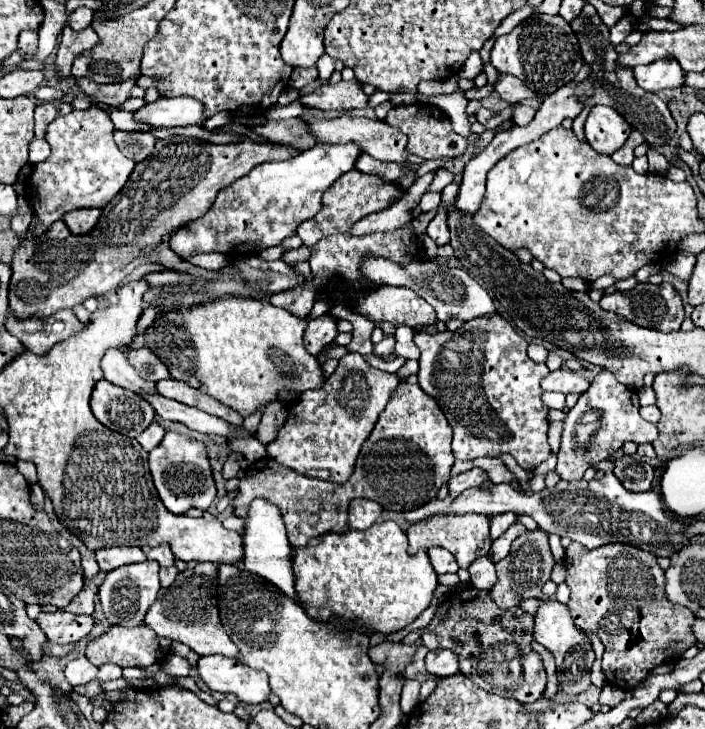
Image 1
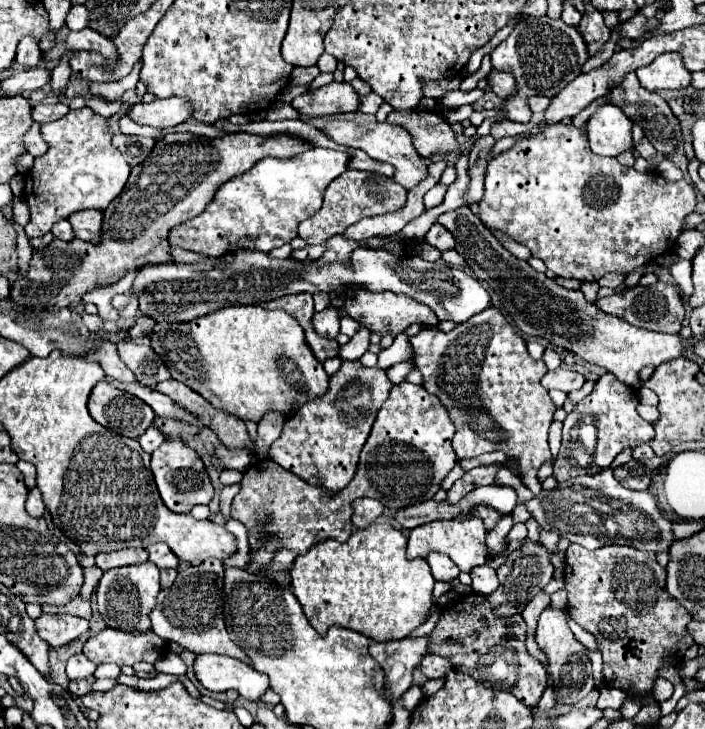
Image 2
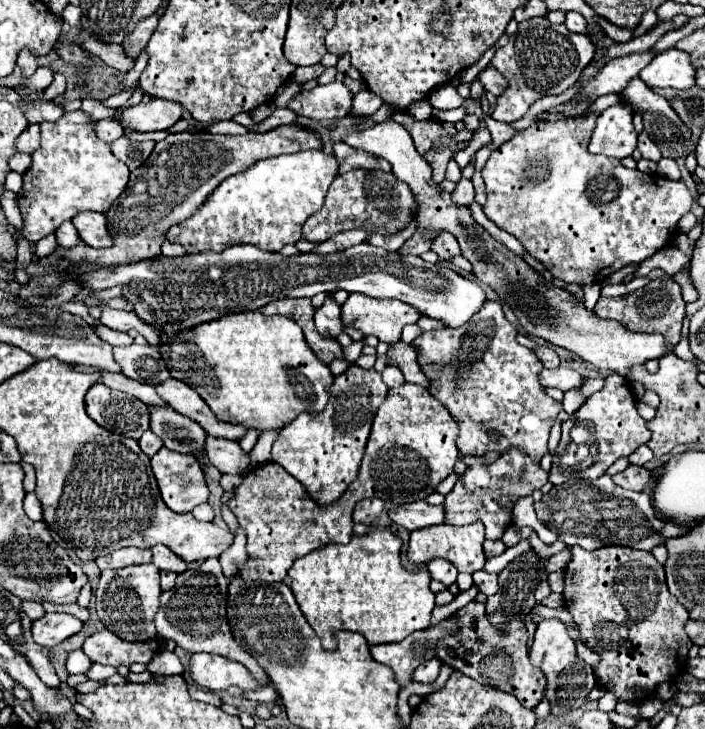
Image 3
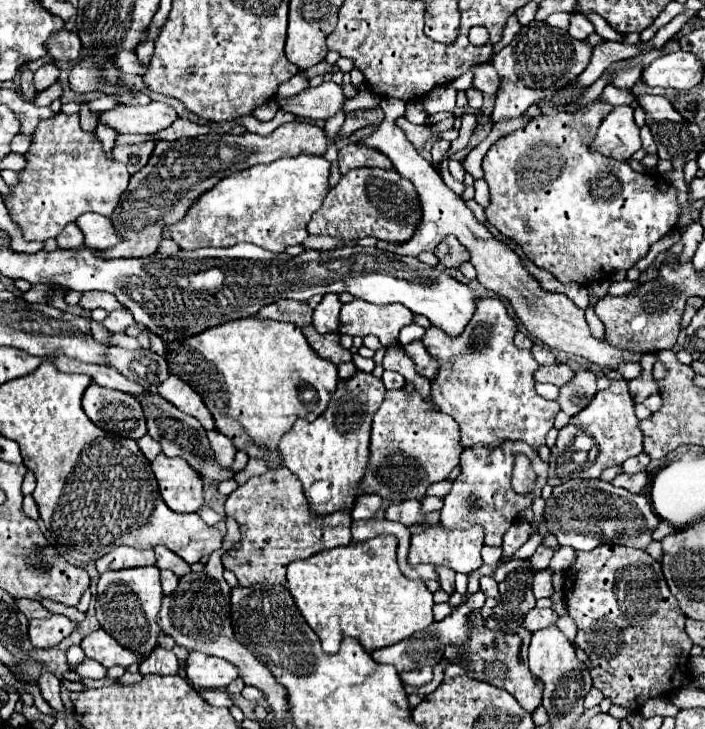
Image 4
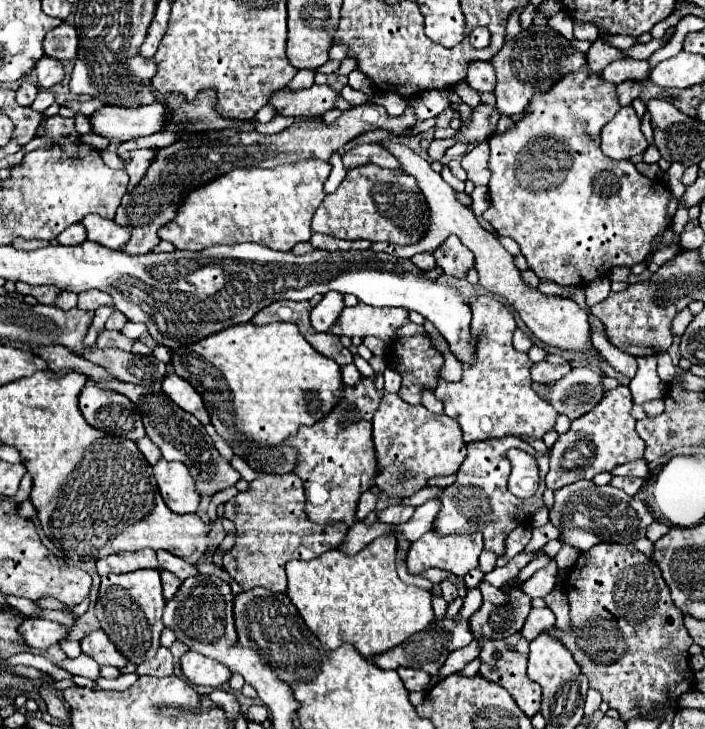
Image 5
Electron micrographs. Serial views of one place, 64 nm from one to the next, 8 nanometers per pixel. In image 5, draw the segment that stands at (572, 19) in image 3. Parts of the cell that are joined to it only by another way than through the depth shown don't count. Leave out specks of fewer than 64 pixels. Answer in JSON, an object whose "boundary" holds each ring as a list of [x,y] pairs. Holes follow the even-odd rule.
{"boundary":[[[574,24],[574,36],[576,36],[576,40],[594,42],[600,34],[598,34],[598,28],[596,26],[590,26],[590,24]]]}

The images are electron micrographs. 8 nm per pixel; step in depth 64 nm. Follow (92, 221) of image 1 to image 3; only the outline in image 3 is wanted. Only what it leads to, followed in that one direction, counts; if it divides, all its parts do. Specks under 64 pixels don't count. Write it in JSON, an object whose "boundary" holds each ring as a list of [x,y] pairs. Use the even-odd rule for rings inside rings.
{"boundary":[[[80,212],[80,216],[76,216],[72,220],[72,224],[76,226],[80,238],[88,246],[92,246],[92,248],[112,246],[112,236],[108,234],[104,214],[100,214],[100,212]]]}

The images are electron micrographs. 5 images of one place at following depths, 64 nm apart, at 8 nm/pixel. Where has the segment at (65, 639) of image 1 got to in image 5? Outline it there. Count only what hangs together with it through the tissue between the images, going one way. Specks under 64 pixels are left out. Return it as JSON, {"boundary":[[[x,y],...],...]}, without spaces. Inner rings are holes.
{"boundary":[[[26,618],[18,632],[22,634],[24,644],[28,644],[30,648],[48,648],[52,644],[56,644],[58,640],[62,640],[66,636],[66,628],[60,626],[58,622],[50,622],[44,618]]]}

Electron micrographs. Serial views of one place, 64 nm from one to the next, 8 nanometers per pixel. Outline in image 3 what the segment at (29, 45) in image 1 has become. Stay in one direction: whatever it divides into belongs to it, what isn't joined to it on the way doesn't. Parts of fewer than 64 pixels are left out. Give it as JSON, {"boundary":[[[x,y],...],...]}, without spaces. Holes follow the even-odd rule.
{"boundary":[[[20,52],[20,56],[18,56],[18,66],[20,66],[20,70],[22,70],[22,74],[28,78],[28,76],[32,76],[32,72],[36,70],[36,56],[34,54],[30,54],[30,52]]]}

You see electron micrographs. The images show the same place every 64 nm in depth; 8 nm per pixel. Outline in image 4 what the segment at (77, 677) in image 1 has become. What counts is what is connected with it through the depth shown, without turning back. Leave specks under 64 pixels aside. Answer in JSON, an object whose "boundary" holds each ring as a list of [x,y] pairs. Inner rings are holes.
{"boundary":[[[74,644],[74,646],[70,646],[70,648],[66,650],[66,656],[68,656],[68,666],[72,668],[72,664],[74,664],[74,666],[80,664],[86,654],[84,654],[84,650],[82,650],[78,644]]]}

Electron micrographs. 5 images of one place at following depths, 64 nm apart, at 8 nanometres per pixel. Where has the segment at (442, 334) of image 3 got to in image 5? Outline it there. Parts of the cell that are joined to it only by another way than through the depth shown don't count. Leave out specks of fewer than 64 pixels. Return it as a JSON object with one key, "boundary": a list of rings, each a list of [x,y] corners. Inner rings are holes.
{"boundary":[[[470,296],[468,306],[472,308],[472,336],[478,340],[478,362],[476,366],[464,366],[464,376],[460,382],[450,384],[440,380],[438,388],[434,390],[434,396],[444,402],[444,414],[454,418],[462,432],[464,432],[464,442],[474,442],[474,440],[490,440],[490,438],[500,438],[500,436],[534,436],[542,438],[546,432],[550,432],[556,424],[558,412],[538,398],[538,394],[532,390],[532,378],[530,378],[530,368],[532,360],[524,352],[516,352],[512,346],[512,334],[516,330],[516,322],[512,312],[498,302],[492,296]]]}

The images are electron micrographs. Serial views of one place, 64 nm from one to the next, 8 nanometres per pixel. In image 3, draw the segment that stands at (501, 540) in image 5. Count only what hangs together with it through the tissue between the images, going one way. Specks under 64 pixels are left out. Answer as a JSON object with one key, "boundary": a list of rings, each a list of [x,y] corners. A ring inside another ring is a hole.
{"boundary":[[[508,448],[508,452],[502,452],[496,462],[482,462],[482,456],[460,456],[466,464],[466,472],[458,478],[452,492],[446,494],[444,512],[446,512],[446,524],[452,526],[466,526],[476,520],[480,520],[486,526],[486,538],[488,540],[500,540],[504,534],[504,528],[512,524],[512,508],[514,504],[524,498],[532,496],[534,490],[542,488],[548,482],[548,472],[540,468],[534,460],[528,460],[524,452],[516,452],[516,448]],[[496,496],[512,496],[512,504],[508,508],[500,506]]]}

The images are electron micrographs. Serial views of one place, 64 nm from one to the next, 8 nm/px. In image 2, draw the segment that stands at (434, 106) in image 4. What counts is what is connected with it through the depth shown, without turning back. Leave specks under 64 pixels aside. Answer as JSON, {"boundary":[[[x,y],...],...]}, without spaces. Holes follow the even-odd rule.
{"boundary":[[[452,90],[446,92],[442,98],[438,98],[438,104],[442,104],[444,108],[458,108],[462,104],[472,104],[478,98],[484,96],[484,90],[472,90],[472,92],[462,92],[462,90]]]}

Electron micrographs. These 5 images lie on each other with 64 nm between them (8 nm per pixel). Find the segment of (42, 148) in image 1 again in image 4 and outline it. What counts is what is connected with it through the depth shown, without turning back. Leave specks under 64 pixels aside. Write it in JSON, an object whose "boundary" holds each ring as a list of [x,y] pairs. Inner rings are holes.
{"boundary":[[[17,134],[10,145],[11,152],[25,154],[32,144],[32,137]]]}

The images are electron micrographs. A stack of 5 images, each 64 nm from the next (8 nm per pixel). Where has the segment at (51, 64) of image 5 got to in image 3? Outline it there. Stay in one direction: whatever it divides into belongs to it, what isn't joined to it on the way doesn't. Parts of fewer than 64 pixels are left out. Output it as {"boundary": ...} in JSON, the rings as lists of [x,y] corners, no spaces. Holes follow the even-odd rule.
{"boundary":[[[42,66],[42,68],[38,68],[38,70],[34,72],[34,76],[28,78],[26,88],[28,88],[30,92],[42,92],[42,90],[46,90],[46,88],[50,86],[52,80],[54,80],[54,72],[52,72],[48,66]]]}

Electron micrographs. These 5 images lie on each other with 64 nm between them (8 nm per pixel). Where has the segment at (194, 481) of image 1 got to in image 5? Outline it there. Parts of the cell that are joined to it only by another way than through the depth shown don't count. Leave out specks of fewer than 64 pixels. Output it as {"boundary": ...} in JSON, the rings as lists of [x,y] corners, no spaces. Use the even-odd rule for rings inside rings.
{"boundary":[[[160,458],[158,464],[154,466],[154,478],[158,482],[158,488],[162,492],[166,506],[174,514],[196,512],[200,496],[194,490],[192,476],[188,474],[188,468],[184,464],[168,462]]]}

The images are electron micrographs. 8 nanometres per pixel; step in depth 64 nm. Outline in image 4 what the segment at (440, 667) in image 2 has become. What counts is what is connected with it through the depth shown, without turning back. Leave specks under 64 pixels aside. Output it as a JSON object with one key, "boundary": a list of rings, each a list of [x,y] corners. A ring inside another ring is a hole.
{"boundary":[[[426,666],[426,668],[420,668],[420,670],[408,670],[408,672],[402,672],[400,678],[408,686],[424,686],[432,680],[432,668]]]}

